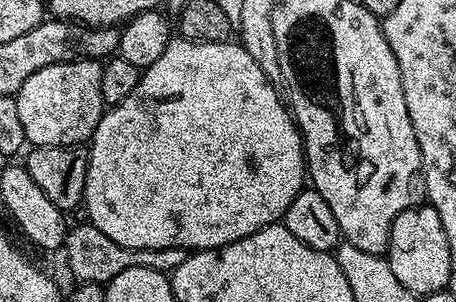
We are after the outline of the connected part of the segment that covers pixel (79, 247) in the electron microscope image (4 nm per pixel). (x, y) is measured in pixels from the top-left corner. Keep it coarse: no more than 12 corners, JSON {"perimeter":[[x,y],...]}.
{"perimeter":[[73,225],[64,253],[75,281],[105,286],[143,268],[169,274],[185,248],[125,248]]}

